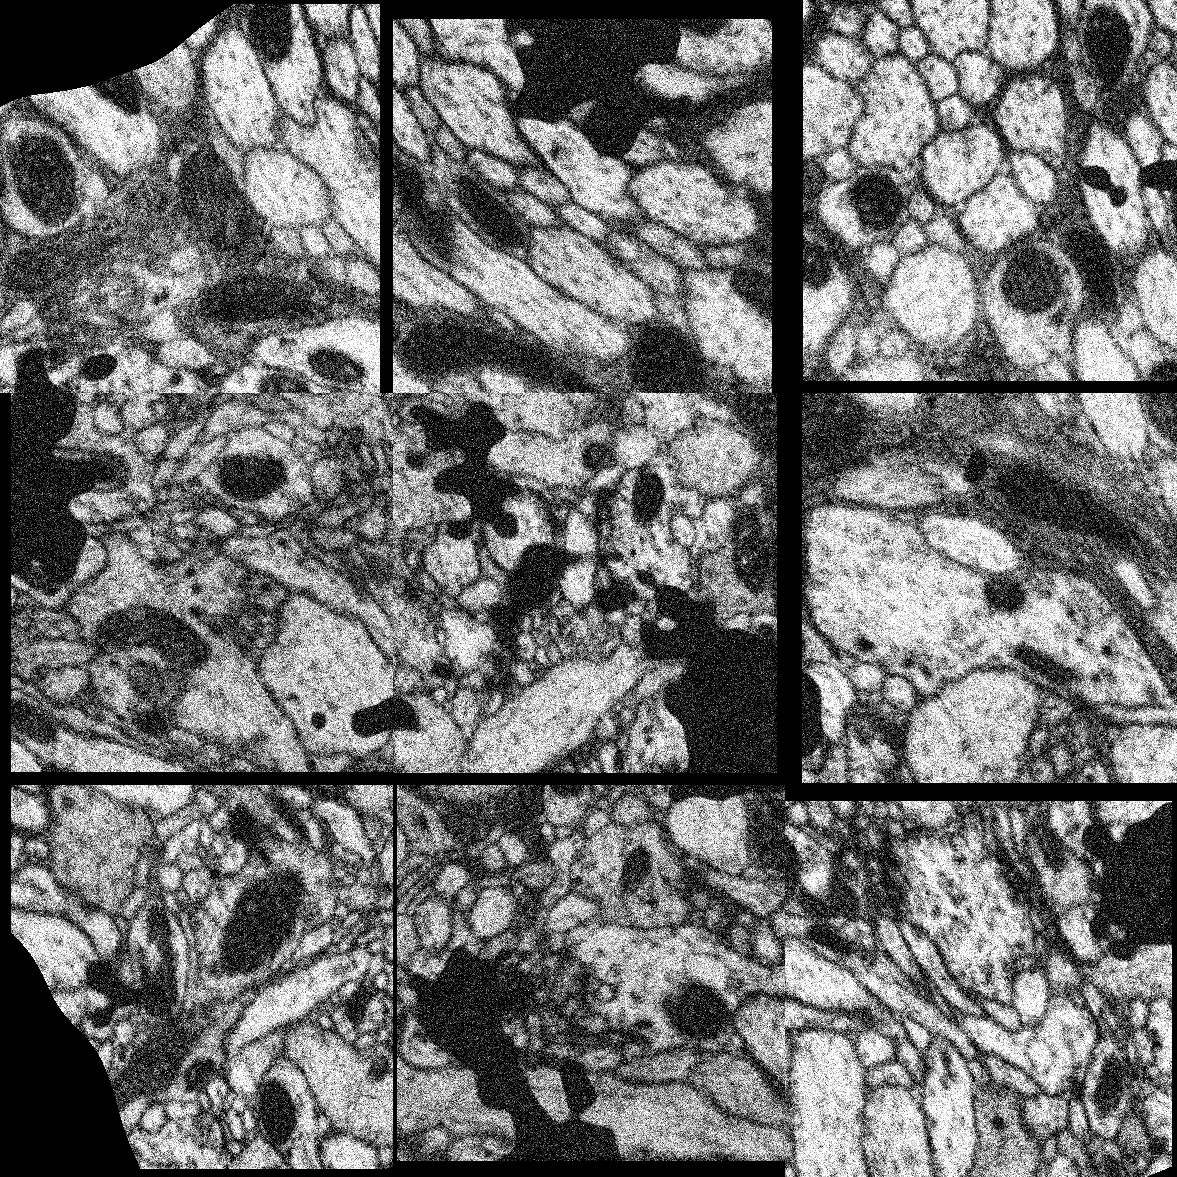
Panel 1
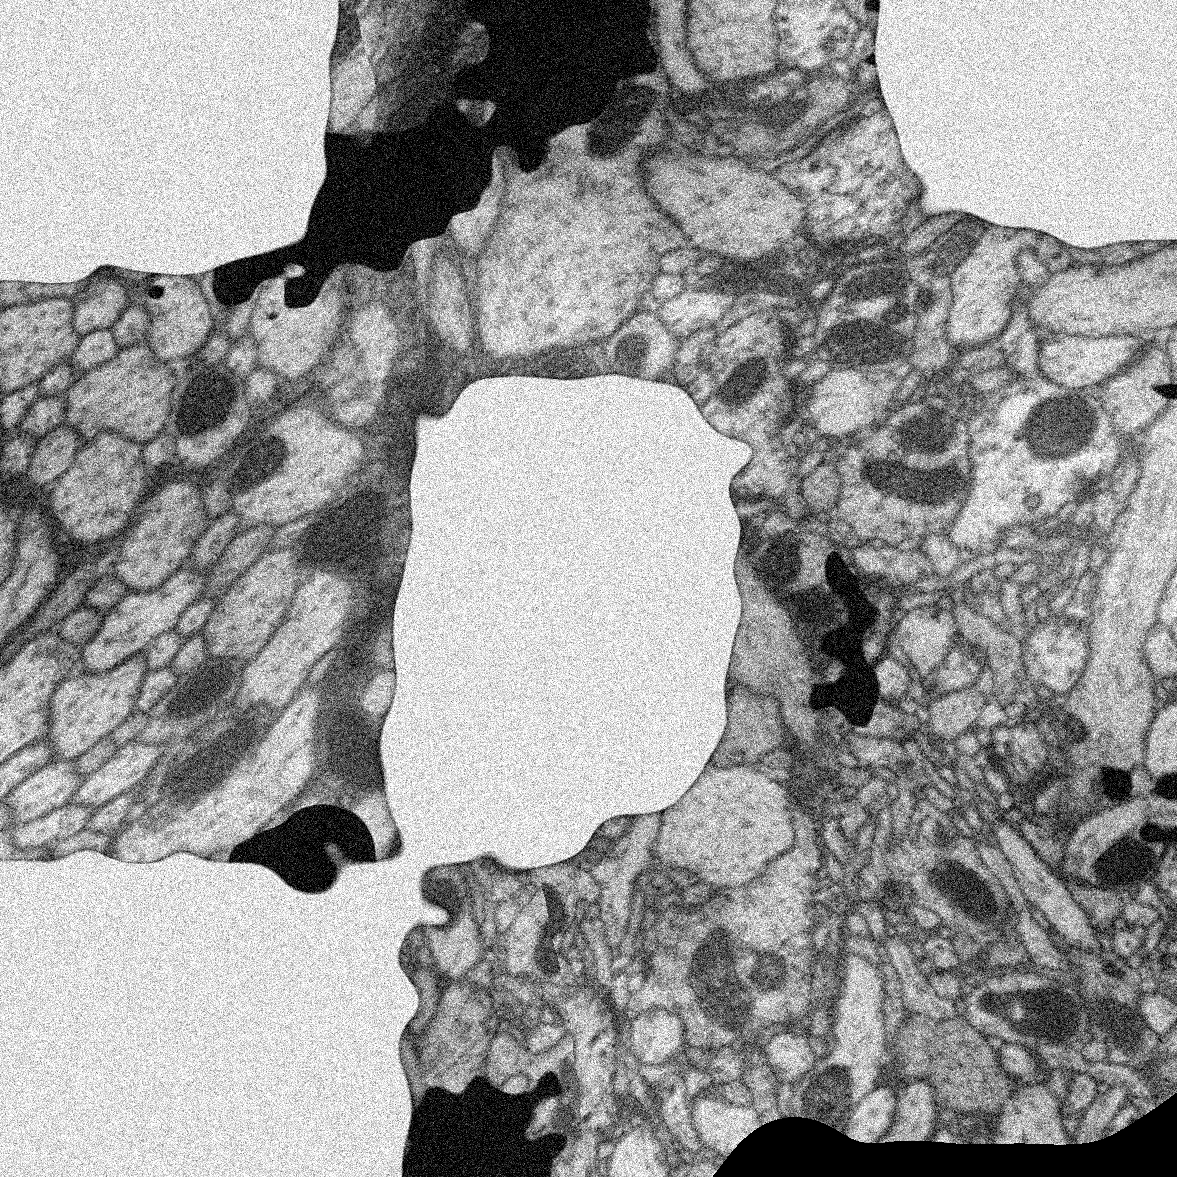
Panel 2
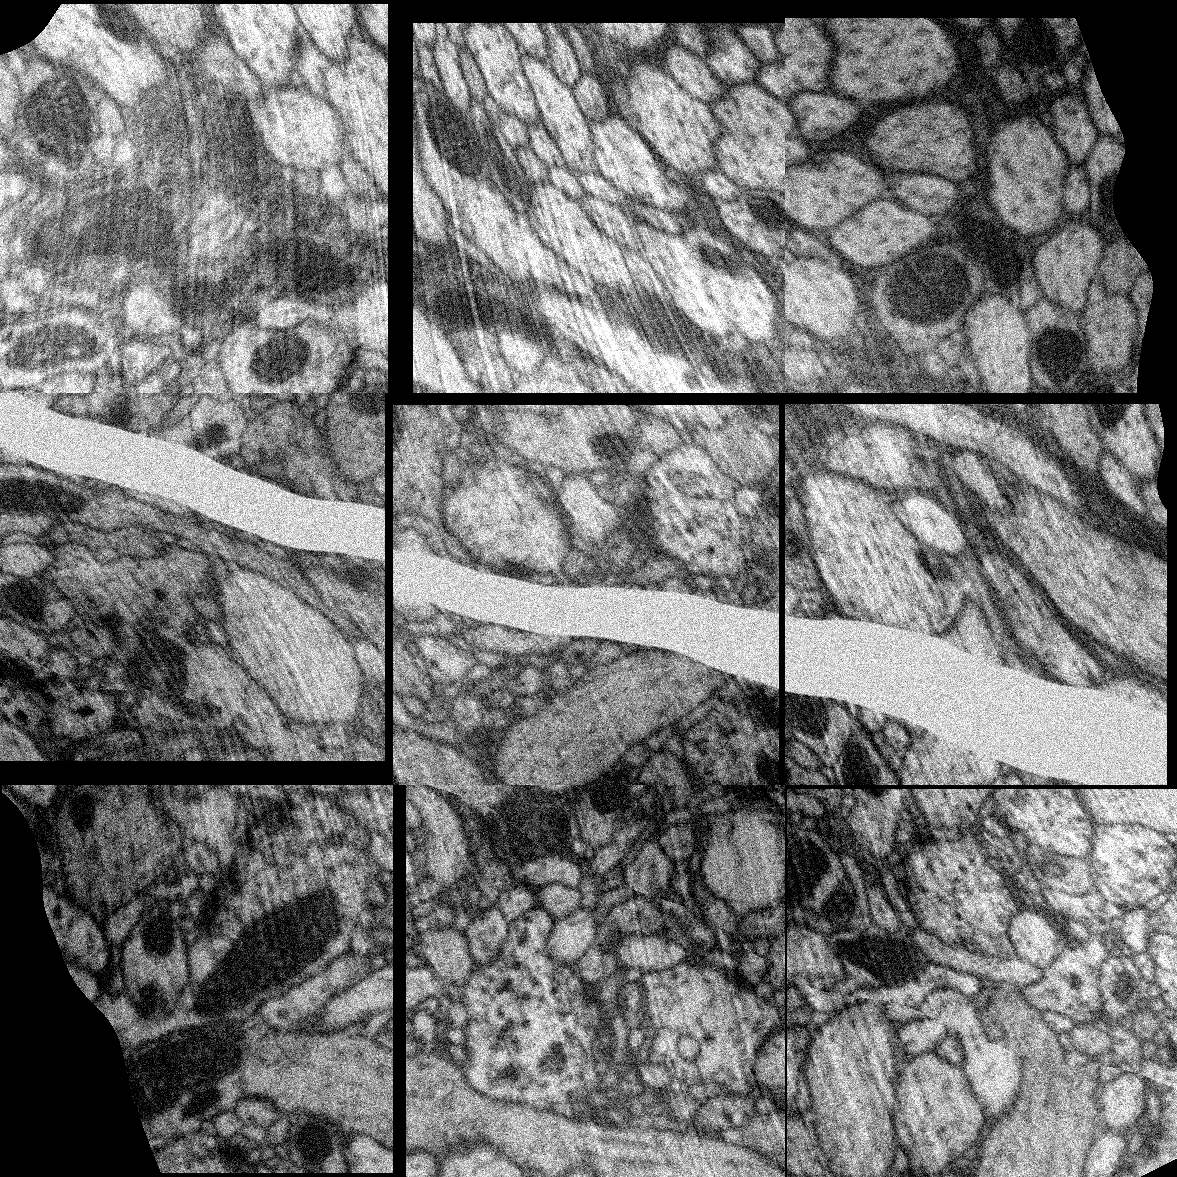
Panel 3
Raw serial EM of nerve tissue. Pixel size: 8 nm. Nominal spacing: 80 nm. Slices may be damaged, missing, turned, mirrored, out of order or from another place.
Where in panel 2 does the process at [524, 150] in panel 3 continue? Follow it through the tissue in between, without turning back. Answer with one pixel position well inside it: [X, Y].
[190, 656]

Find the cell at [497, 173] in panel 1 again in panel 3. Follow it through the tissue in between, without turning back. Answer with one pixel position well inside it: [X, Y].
[514, 132]

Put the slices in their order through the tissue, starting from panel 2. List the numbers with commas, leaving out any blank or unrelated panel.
2, 1, 3

